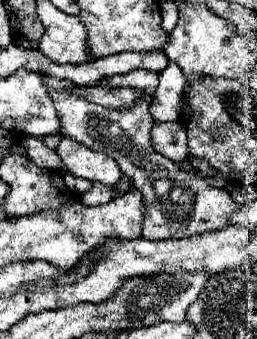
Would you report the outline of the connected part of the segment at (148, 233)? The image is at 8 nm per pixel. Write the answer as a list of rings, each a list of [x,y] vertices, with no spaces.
[[[135,69],[123,75],[111,75],[97,81],[97,85],[105,91],[115,91],[119,87],[133,87],[135,91],[139,91],[141,97],[135,101],[133,107],[127,109],[111,109],[111,107],[101,107],[97,103],[91,103],[83,95],[79,95],[75,89],[77,85],[69,83],[67,79],[57,79],[45,73],[41,73],[41,79],[43,85],[47,87],[47,93],[61,121],[59,133],[69,135],[71,139],[83,143],[85,147],[111,155],[117,161],[119,169],[131,177],[133,187],[137,187],[143,193],[145,197],[143,237],[145,239],[151,241],[181,239],[181,237],[193,237],[207,231],[223,229],[229,225],[229,215],[239,209],[239,205],[231,199],[229,191],[209,187],[201,177],[183,175],[183,171],[179,171],[171,159],[155,153],[151,147],[149,133],[155,121],[149,113],[149,103],[159,85],[159,75],[155,75],[155,71]]]

